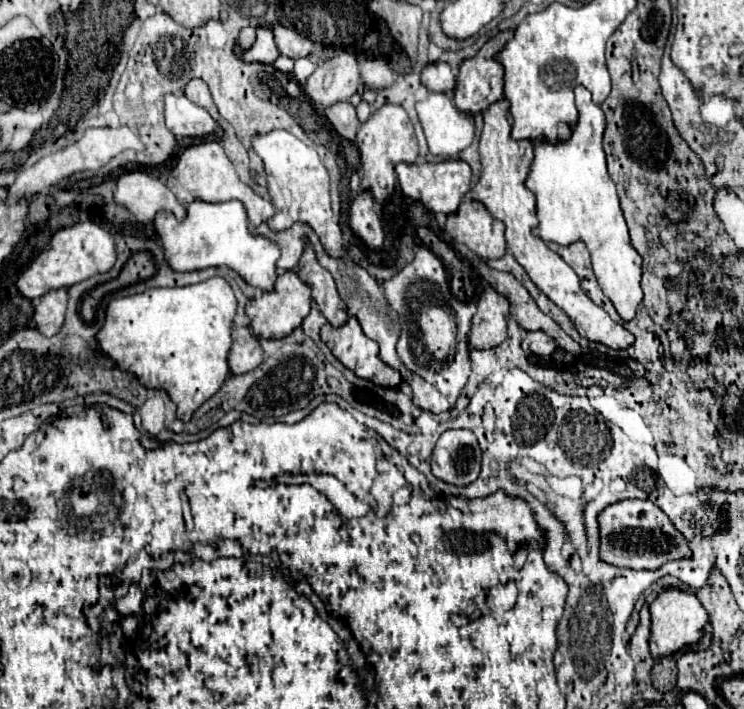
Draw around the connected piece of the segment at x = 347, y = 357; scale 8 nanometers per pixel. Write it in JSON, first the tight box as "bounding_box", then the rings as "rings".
{"bounding_box":[321,316,401,388],"rings":[[[351,316],[351,318],[349,318],[343,326],[339,326],[339,328],[333,328],[331,324],[325,324],[325,326],[321,328],[321,340],[331,348],[331,352],[335,354],[335,358],[339,358],[339,360],[341,360],[349,370],[353,370],[359,378],[371,380],[371,382],[375,382],[375,384],[379,384],[379,386],[385,386],[385,388],[397,388],[397,386],[401,384],[401,374],[399,374],[397,370],[389,368],[389,366],[377,356],[379,346],[363,334],[363,330],[361,330],[361,326],[359,326],[359,322],[357,322],[355,316]]]}

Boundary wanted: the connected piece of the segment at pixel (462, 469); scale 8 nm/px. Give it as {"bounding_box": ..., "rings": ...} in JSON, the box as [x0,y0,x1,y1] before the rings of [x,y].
{"bounding_box":[431,430,481,486],"rings":[[[447,430],[431,456],[433,474],[449,484],[467,486],[481,470],[481,448],[471,430]]]}

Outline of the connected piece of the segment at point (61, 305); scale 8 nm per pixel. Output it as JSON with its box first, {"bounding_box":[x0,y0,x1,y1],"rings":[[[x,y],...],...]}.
{"bounding_box":[33,288,67,336],"rings":[[[59,288],[53,292],[47,292],[35,302],[35,314],[33,322],[35,328],[45,336],[55,336],[65,320],[67,310],[67,288]]]}

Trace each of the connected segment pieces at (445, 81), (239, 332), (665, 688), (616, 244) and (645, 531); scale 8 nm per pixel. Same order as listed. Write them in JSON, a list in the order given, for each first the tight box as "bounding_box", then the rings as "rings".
[{"bounding_box":[421,62,455,92],"rings":[[[431,62],[423,68],[421,82],[431,92],[451,92],[455,88],[455,74],[447,62]]]},{"bounding_box":[229,328,263,374],"rings":[[[233,328],[233,346],[229,352],[229,368],[233,374],[245,374],[263,360],[263,348],[251,328]]]},{"bounding_box":[653,656,677,692],"rings":[[[665,656],[655,662],[653,666],[653,686],[659,692],[669,692],[675,688],[677,682],[677,666],[675,666],[675,656]]]},{"bounding_box":[527,86,643,322],"rings":[[[583,86],[575,88],[575,102],[579,120],[573,126],[569,140],[549,144],[547,140],[535,142],[535,158],[527,176],[527,188],[537,200],[539,226],[533,230],[543,242],[573,244],[583,240],[591,252],[593,272],[603,294],[613,302],[617,314],[629,322],[635,318],[635,310],[643,300],[639,286],[641,280],[641,256],[631,246],[629,230],[619,208],[619,198],[613,180],[609,178],[603,152],[603,110],[593,104],[591,92]]]},{"bounding_box":[599,500,689,570],"rings":[[[623,500],[607,506],[599,514],[601,560],[613,566],[635,570],[657,570],[669,560],[689,558],[689,542],[673,526],[669,516],[649,500]]]}]

